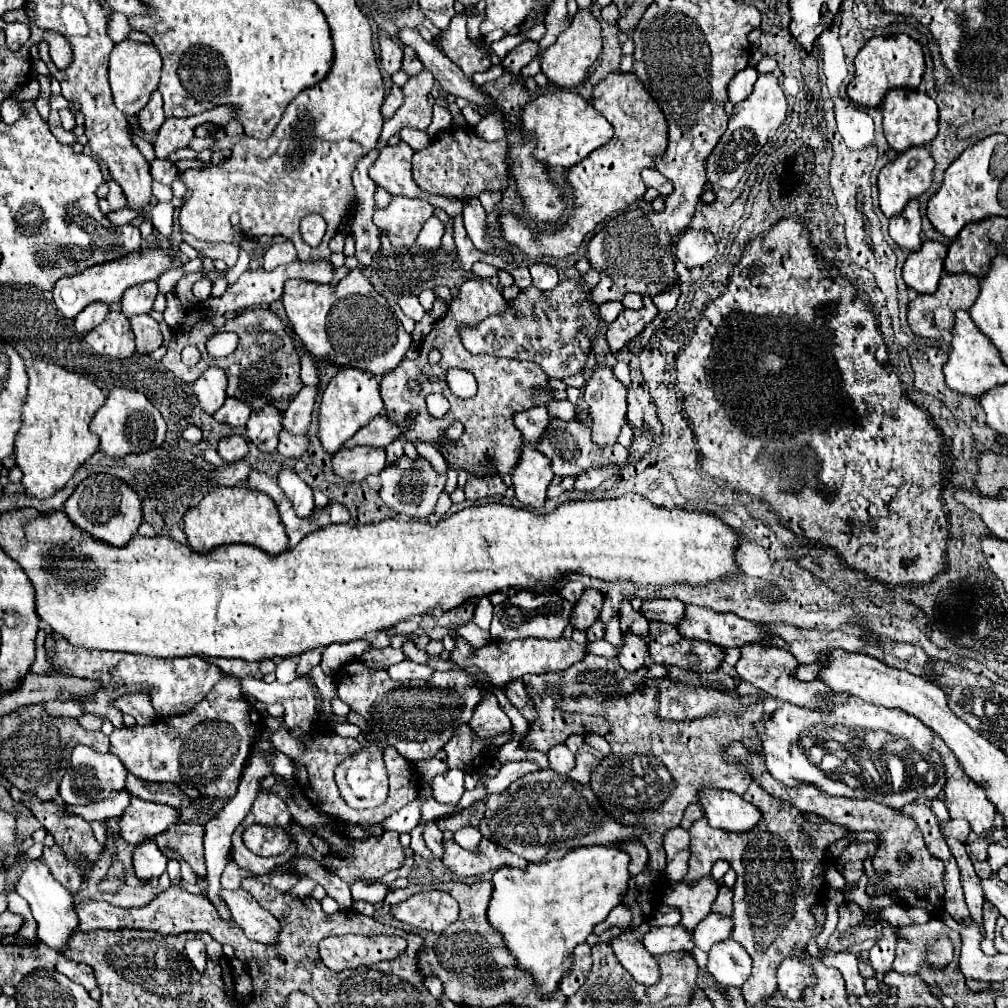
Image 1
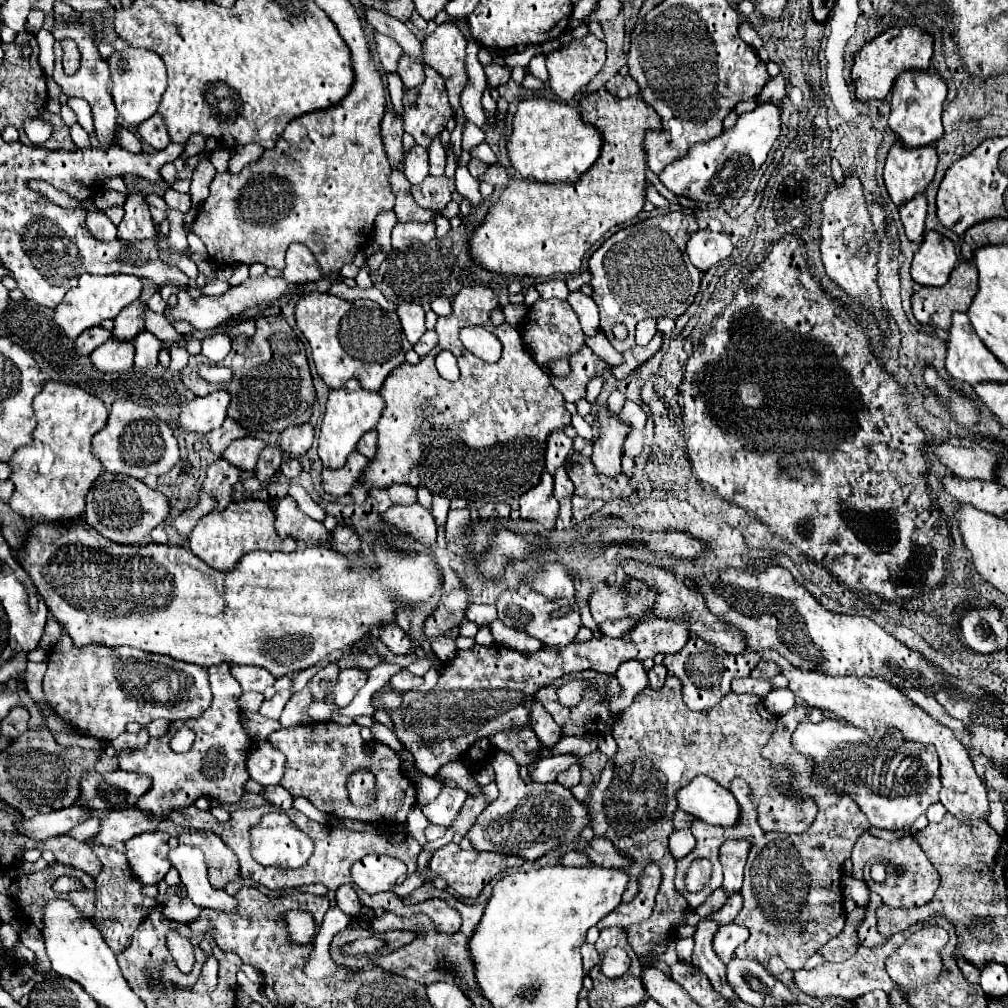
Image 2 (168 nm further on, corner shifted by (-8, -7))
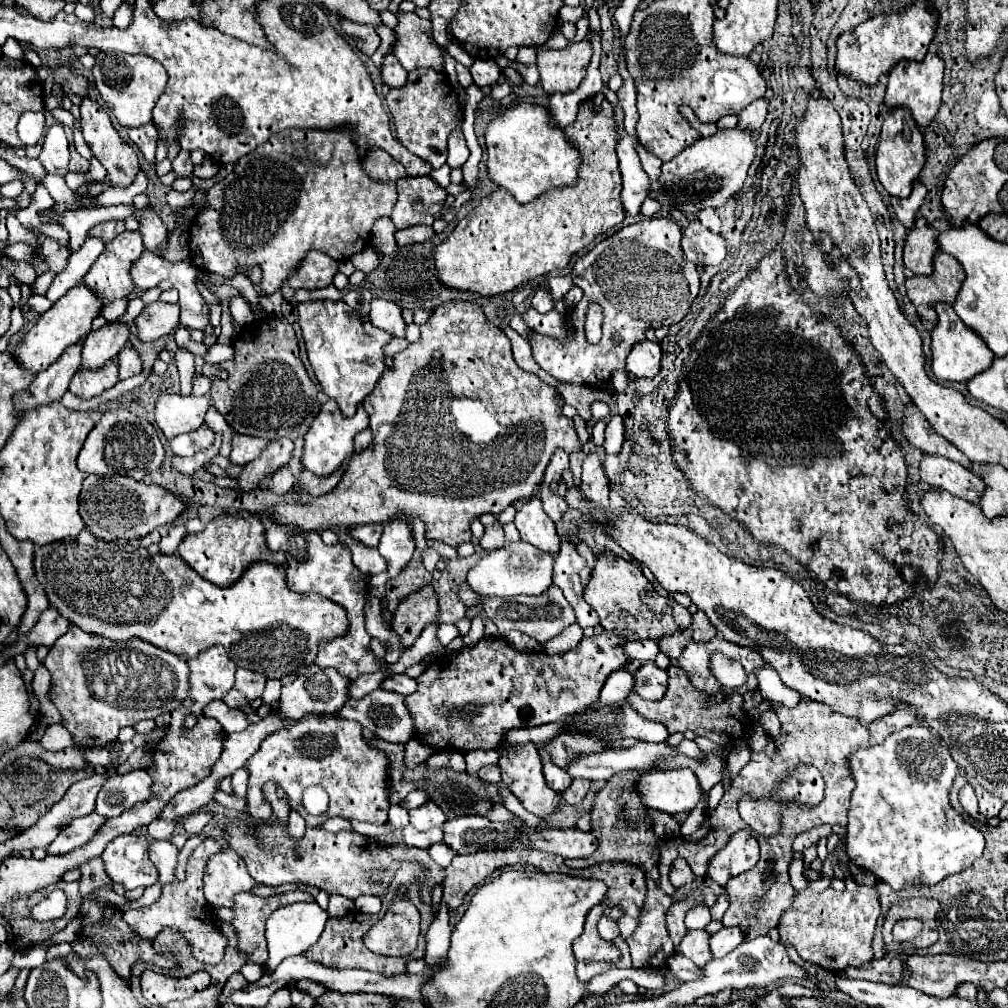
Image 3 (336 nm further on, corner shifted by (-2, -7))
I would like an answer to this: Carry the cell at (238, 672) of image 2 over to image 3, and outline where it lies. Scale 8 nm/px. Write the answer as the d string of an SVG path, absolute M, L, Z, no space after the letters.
M237 669L237 673L235 673L235 689L239 689L249 701L263 695L265 681L267 681L265 675L253 673L253 671L247 671L247 669Z

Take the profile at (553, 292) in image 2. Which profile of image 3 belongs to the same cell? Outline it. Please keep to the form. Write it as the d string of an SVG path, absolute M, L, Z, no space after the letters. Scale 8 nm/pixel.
M539 287L531 299L531 305L539 311L539 313L549 313L553 309L553 295L547 287Z

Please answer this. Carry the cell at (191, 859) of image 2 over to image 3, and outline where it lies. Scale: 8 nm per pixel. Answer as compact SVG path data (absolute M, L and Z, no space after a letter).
M161 839L161 841L151 841L149 855L151 855L151 861L153 861L155 867L157 867L159 881L161 881L161 883L177 883L175 869L177 869L179 849L177 849L171 841Z

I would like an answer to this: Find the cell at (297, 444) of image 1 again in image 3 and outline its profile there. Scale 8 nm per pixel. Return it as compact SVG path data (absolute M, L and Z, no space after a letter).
M285 465L285 467L281 467L281 469L277 469L275 473L273 473L273 477L269 479L269 483L267 483L267 487L273 491L273 493L289 493L291 489L293 489L293 483L295 483L295 477L293 477L293 473L291 473L291 469Z

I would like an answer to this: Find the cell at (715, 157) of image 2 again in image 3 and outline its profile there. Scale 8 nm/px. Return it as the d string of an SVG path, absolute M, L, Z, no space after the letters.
M741 127L719 129L711 137L701 137L685 147L675 159L663 163L659 181L651 181L649 197L661 201L669 209L697 213L707 207L721 207L729 197L741 191L747 169L755 157L757 133Z

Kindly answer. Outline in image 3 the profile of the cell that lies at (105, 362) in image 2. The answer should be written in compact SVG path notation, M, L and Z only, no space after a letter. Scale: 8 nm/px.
M111 359L99 369L81 371L81 375L77 373L69 385L69 391L75 393L77 397L91 399L91 397L101 395L103 391L111 389L117 381L119 381L119 363L117 363L117 359Z

